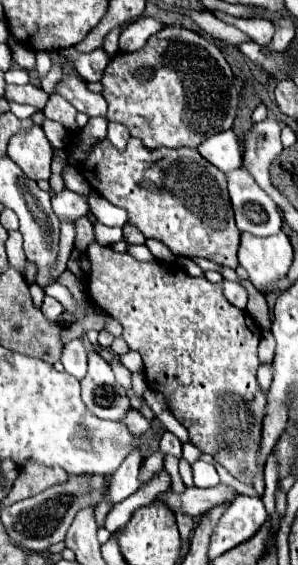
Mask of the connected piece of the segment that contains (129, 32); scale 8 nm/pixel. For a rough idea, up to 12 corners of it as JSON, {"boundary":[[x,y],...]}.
{"boundary":[[139,17],[125,25],[119,49],[139,51],[165,25],[155,17]]}

